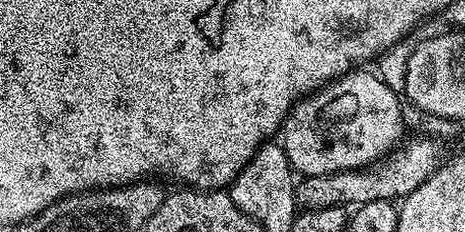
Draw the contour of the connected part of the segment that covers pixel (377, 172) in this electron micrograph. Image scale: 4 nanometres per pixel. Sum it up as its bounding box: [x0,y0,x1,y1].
[297,138,443,210]

